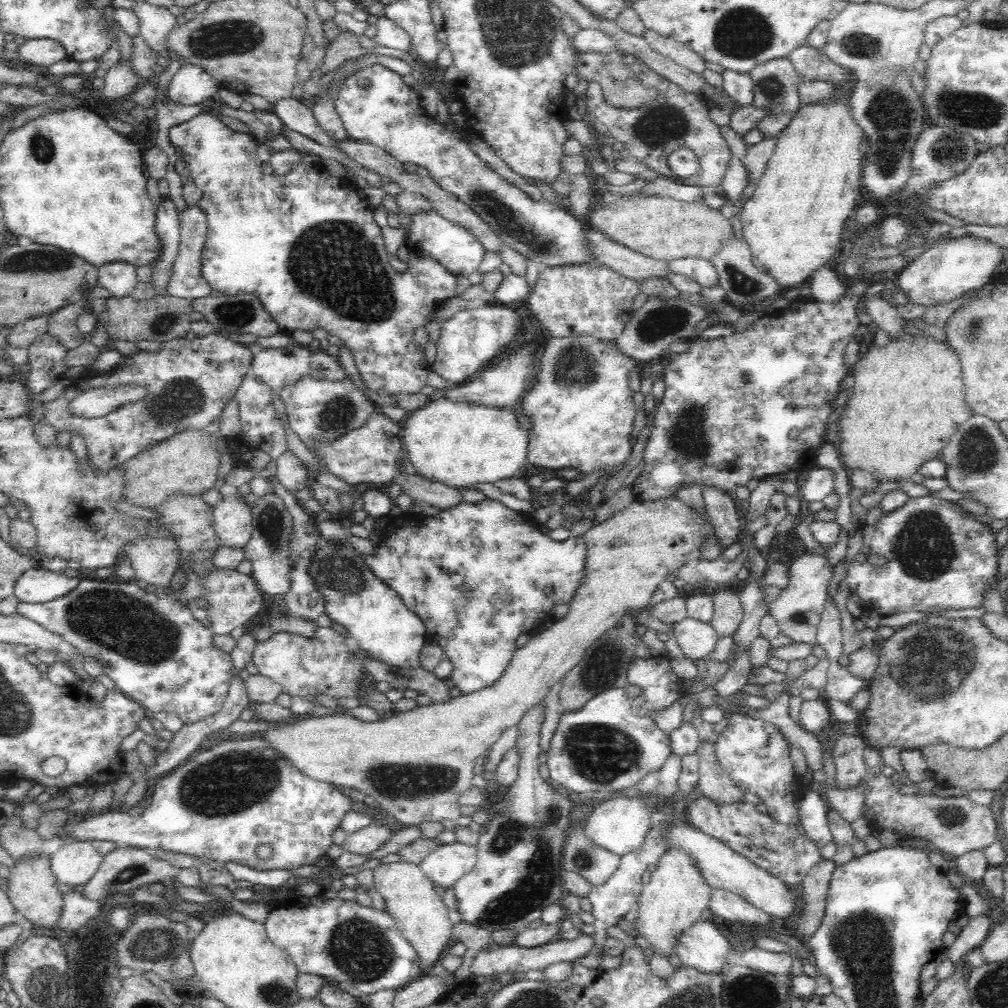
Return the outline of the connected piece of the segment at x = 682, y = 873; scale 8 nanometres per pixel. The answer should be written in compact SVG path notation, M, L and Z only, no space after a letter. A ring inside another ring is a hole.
M682 850L665 853L657 863L651 880L643 886L636 902L636 917L630 924L630 933L634 933L636 938L644 938L658 957L669 960L678 950L681 934L700 920L700 914L707 909L710 896L711 889L688 854Z

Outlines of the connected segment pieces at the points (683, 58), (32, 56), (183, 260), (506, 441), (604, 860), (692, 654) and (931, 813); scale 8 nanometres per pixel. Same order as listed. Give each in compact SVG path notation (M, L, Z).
M647 30L643 37L654 52L673 60L676 64L700 75L707 69L705 60L688 45L670 37L660 36L652 30Z
M53 38L28 39L24 44L17 46L19 58L28 64L36 66L50 66L58 60L68 58L65 46Z
M199 205L189 206L179 213L179 253L176 255L170 278L166 282L166 294L194 300L204 298L211 292L209 282L202 276L202 253L207 234L207 216Z
M442 395L433 397L427 406L412 411L404 422L404 436L401 443L404 456L417 471L417 475L426 480L444 484L449 488L473 488L477 484L493 484L514 477L523 467L528 448L528 433L518 426L517 407L513 409L483 408L472 404L459 404L446 400Z
M580 820L571 830L570 836L565 842L561 865L567 872L582 876L590 884L591 888L598 888L604 886L612 877L612 874L614 874L618 868L620 858L620 856L611 854L602 848L595 848L587 840L584 821Z
M684 618L672 625L668 635L676 640L683 656L698 662L703 662L714 650L717 641L716 631L709 623L690 618Z
M883 774L869 782L863 811L866 812L867 809L876 813L876 818L872 822L876 823L876 826L922 838L948 859L960 857L971 851L983 850L997 840L998 824L990 807L972 803L962 795L939 797L921 791L902 795L898 787L891 783L890 776Z

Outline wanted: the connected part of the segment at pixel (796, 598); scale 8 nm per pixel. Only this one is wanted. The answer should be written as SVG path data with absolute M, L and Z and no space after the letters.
M806 550L788 566L788 578L780 588L778 596L770 602L769 615L776 620L781 633L792 638L794 643L812 645L815 643L817 628L828 596L828 581L832 576L826 557L814 556Z

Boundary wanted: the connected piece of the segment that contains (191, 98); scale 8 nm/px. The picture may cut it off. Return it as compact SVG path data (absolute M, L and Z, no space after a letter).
M183 62L171 78L167 93L178 104L200 104L206 98L216 99L219 89L219 83L205 69Z

